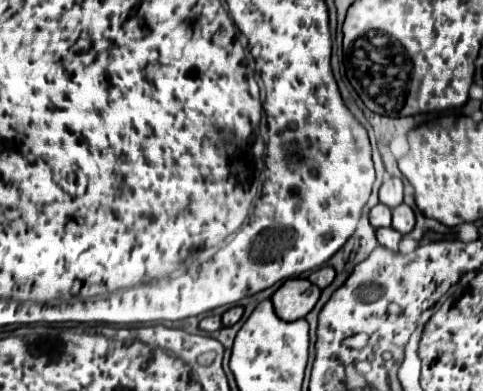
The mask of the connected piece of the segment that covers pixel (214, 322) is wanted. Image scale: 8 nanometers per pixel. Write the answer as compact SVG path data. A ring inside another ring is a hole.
M210 315L210 317L204 317L204 319L200 321L200 329L202 329L202 331L208 331L208 333L222 329L222 317L220 317L220 315Z

